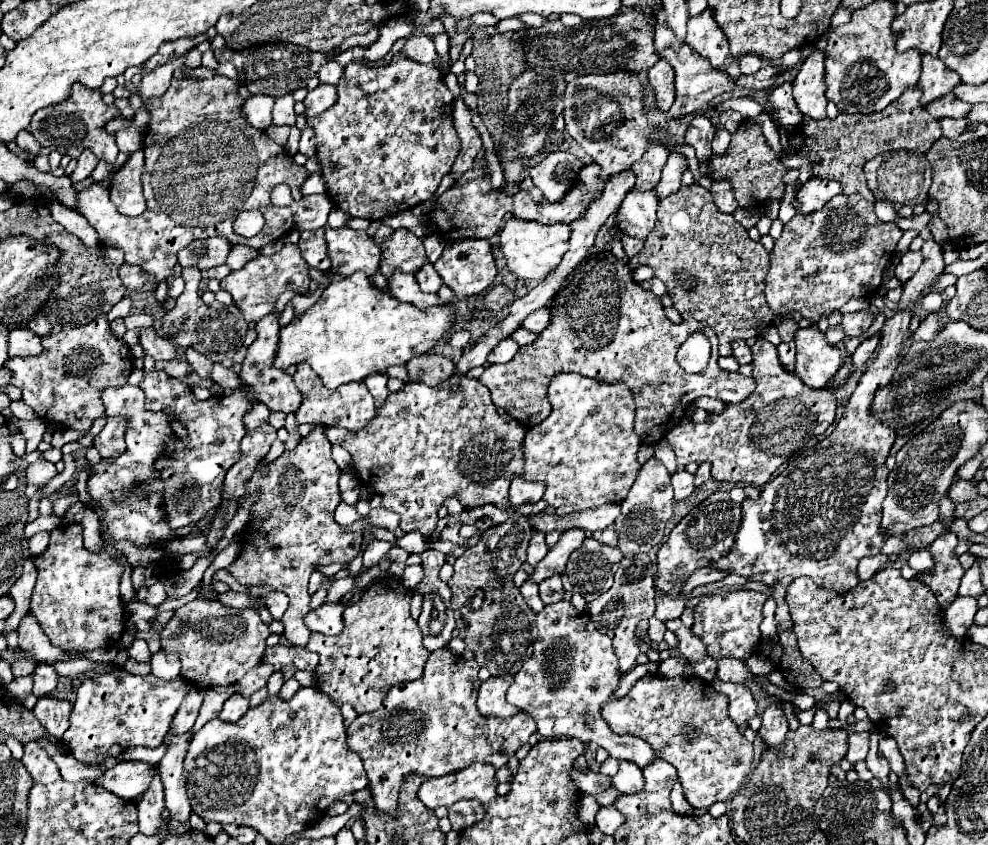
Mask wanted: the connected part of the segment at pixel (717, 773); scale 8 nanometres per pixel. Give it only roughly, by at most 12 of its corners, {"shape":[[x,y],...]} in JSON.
{"shape":[[696,675],[638,679],[602,709],[708,809],[740,791],[752,743]]}

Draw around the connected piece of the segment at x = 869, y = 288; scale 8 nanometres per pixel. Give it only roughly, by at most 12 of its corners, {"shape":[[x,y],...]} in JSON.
{"shape":[[862,195],[794,215],[766,299],[812,323],[880,289],[904,231]]}

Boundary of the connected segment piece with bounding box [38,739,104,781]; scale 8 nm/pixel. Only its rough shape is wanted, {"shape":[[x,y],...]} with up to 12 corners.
{"shape":[[38,743],[58,765],[66,781],[100,779],[104,767],[84,765],[60,745]]}

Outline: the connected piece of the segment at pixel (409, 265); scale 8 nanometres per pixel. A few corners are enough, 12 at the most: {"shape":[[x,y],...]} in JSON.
{"shape":[[408,229],[386,241],[380,269],[416,273],[426,261],[422,241]]}

